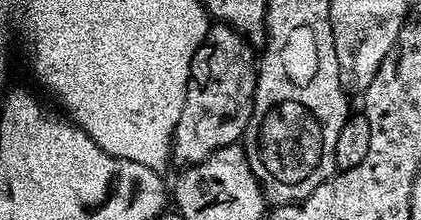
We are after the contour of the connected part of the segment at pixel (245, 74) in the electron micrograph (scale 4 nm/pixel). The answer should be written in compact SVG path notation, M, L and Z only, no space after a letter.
M215 22L208 29L204 41L192 57L184 109L180 109L180 121L176 121L172 144L172 159L175 164L202 163L216 149L238 143L245 136L246 126L254 108L254 90L258 84L256 51L250 47L253 47L251 40L241 35L236 28L229 27L227 23Z

